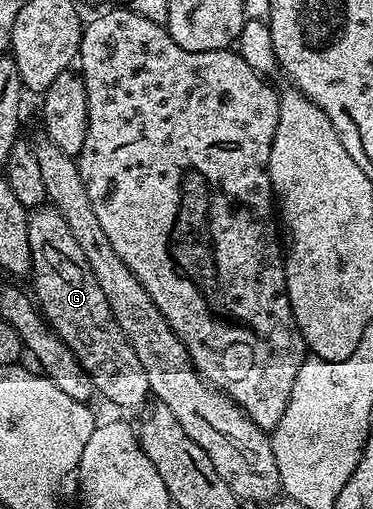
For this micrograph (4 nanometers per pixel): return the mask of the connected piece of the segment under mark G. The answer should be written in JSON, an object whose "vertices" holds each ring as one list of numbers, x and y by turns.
{"vertices":[[40,207,29,214,27,234,31,251,30,278,32,277,34,289,32,295,44,315,44,320,63,339,66,347,74,351,78,363,82,363,82,367,90,375,101,398,104,396,106,400,113,401,120,409,143,410,150,401,150,379,146,379,146,370,142,368,138,355,134,355,134,347,130,347,126,335,122,335,122,327,118,327,118,319,114,319,114,311,110,311,110,303,106,303,106,295,94,279,77,239,70,232,70,227,55,209]]}

